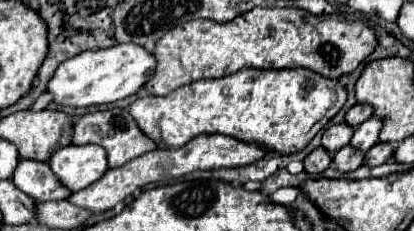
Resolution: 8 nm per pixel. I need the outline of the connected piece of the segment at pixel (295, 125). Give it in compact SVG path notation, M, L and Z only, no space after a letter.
M241 69L221 79L189 83L163 97L141 95L129 107L129 113L159 149L153 149L123 167L109 169L99 181L73 193L69 201L77 207L93 209L95 213L109 211L119 201L133 195L135 189L149 183L175 179L197 169L253 165L269 155L267 149L277 153L297 153L305 149L309 141L341 111L345 101L347 91L337 79L327 79L311 69Z

